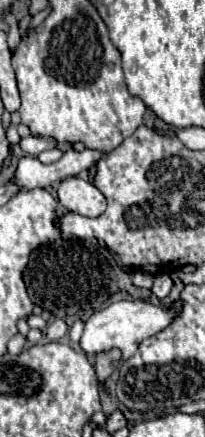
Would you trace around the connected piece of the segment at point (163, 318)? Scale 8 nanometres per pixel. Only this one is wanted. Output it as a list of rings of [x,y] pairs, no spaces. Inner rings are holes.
[[[146,300],[114,302],[114,304],[110,304],[108,308],[104,308],[104,310],[100,310],[100,312],[94,312],[94,314],[88,318],[88,322],[84,324],[84,334],[82,334],[82,338],[80,338],[80,348],[82,348],[86,354],[98,354],[98,352],[108,352],[110,348],[120,348],[124,360],[128,360],[128,358],[136,352],[138,344],[140,344],[144,338],[148,338],[148,336],[152,336],[152,334],[164,330],[164,328],[174,320],[174,316],[180,312],[180,308],[182,308],[182,306],[180,306],[180,300],[174,302],[174,304],[168,306],[168,308],[154,306],[154,304],[146,302]]]

